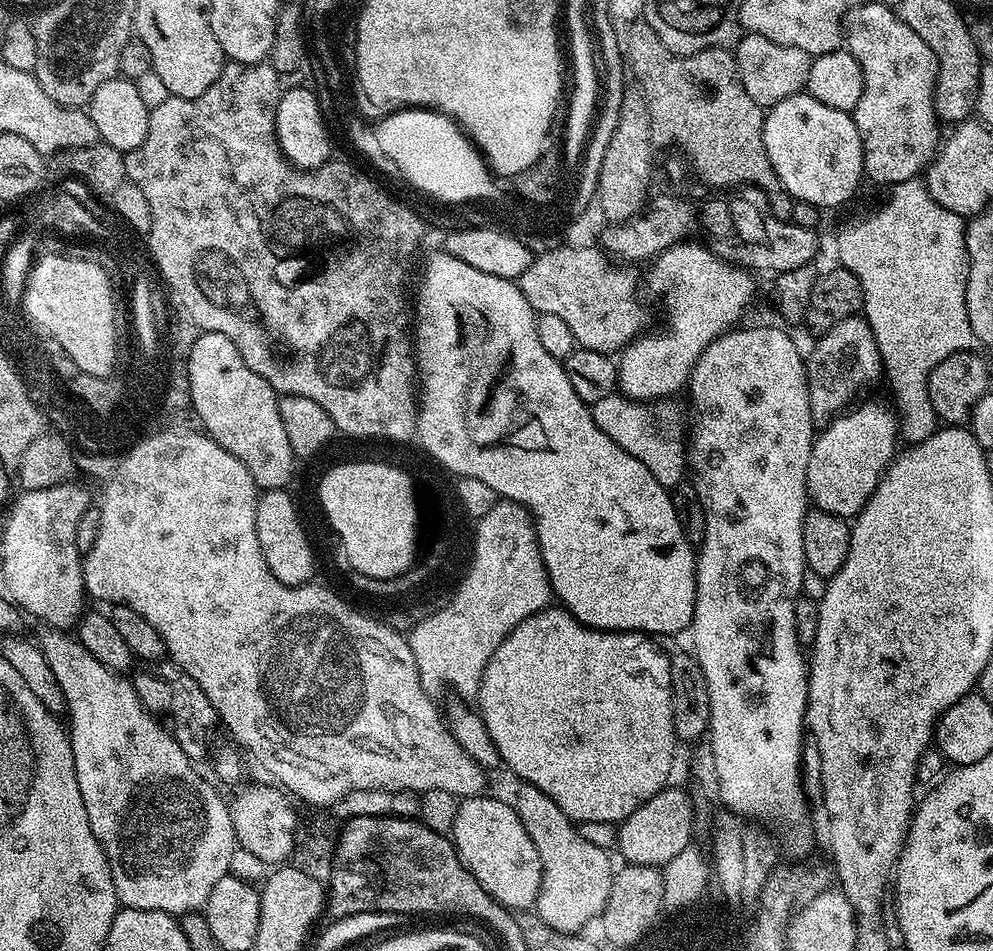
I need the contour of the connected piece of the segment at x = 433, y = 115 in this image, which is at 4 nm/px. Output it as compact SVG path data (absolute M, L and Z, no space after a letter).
M396 110L393 116L385 115L380 123L384 126L380 140L384 140L384 148L392 152L396 163L404 168L408 176L428 191L439 193L439 197L459 200L463 197L482 196L491 192L488 180L493 176L483 155L478 151L471 139L449 117L436 110Z

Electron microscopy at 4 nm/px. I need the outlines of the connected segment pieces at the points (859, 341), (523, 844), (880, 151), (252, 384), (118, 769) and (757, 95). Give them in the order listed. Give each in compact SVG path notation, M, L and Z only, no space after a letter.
M861 315L851 316L843 319L837 326L832 327L814 343L811 354L806 358L808 393L810 394L810 406L812 419L815 423L826 424L835 419L841 412L845 411L856 399L856 394L866 386L872 385L883 377L883 364L881 354L878 350L877 340L870 330L868 321Z
M488 795L466 796L459 801L457 817L450 833L450 839L456 846L456 855L468 867L470 874L478 878L482 890L486 890L486 894L494 897L502 907L509 910L531 909L542 886L542 858L538 858L538 846L534 846L530 834L526 834L526 826L522 826L522 818L518 818L515 807L509 801L507 804Z
M866 2L852 8L842 21L842 40L846 50L858 62L862 70L864 85L862 98L852 112L852 121L858 126L858 134L864 140L864 174L876 184L891 186L907 180L917 179L932 163L941 143L942 121L936 115L934 90L938 62L934 50L891 7L884 4Z
M217 332L203 333L193 345L189 354L189 398L190 408L196 411L201 420L203 431L211 436L218 446L222 446L246 470L250 470L250 478L254 478L257 489L284 490L292 480L292 471L298 464L298 457L290 450L290 442L286 438L286 429L282 426L282 417L278 415L278 394L246 362L242 362L242 354L238 354L238 346L226 334Z
M48 628L38 637L38 643L42 654L45 655L46 662L50 664L50 669L54 670L54 675L58 678L62 694L65 695L66 716L69 716L69 726L67 724L67 727L70 729L70 754L74 758L74 770L76 771L78 790L82 794L82 806L86 806L86 818L90 818L90 830L94 830L94 838L98 838L108 859L117 901L126 908L158 910L159 912L168 912L177 918L183 916L185 912L200 912L204 903L210 898L210 890L214 890L214 885L218 883L218 878L229 875L231 858L238 847L229 801L223 800L216 793L216 788L210 781L200 777L200 772L196 769L199 767L182 752L181 746L171 731L165 725L163 728L156 721L159 719L142 706L131 679L127 675L117 674L102 662L98 662L98 658L86 650L86 647L80 644L75 635L69 634L67 631Z
M750 32L741 35L734 46L734 55L736 72L746 94L750 94L762 109L773 108L782 102L782 98L801 95L807 89L814 57L806 54L806 50L798 50L798 46L782 46L778 42L770 42L770 38L762 38L762 34Z

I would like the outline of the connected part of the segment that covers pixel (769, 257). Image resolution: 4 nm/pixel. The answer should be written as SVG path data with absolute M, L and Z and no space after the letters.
M712 200L701 210L700 224L708 235L707 243L721 260L757 273L798 270L798 266L812 264L820 252L821 233L817 229L803 228L771 214L763 216L748 200L736 200L729 208L720 200Z

